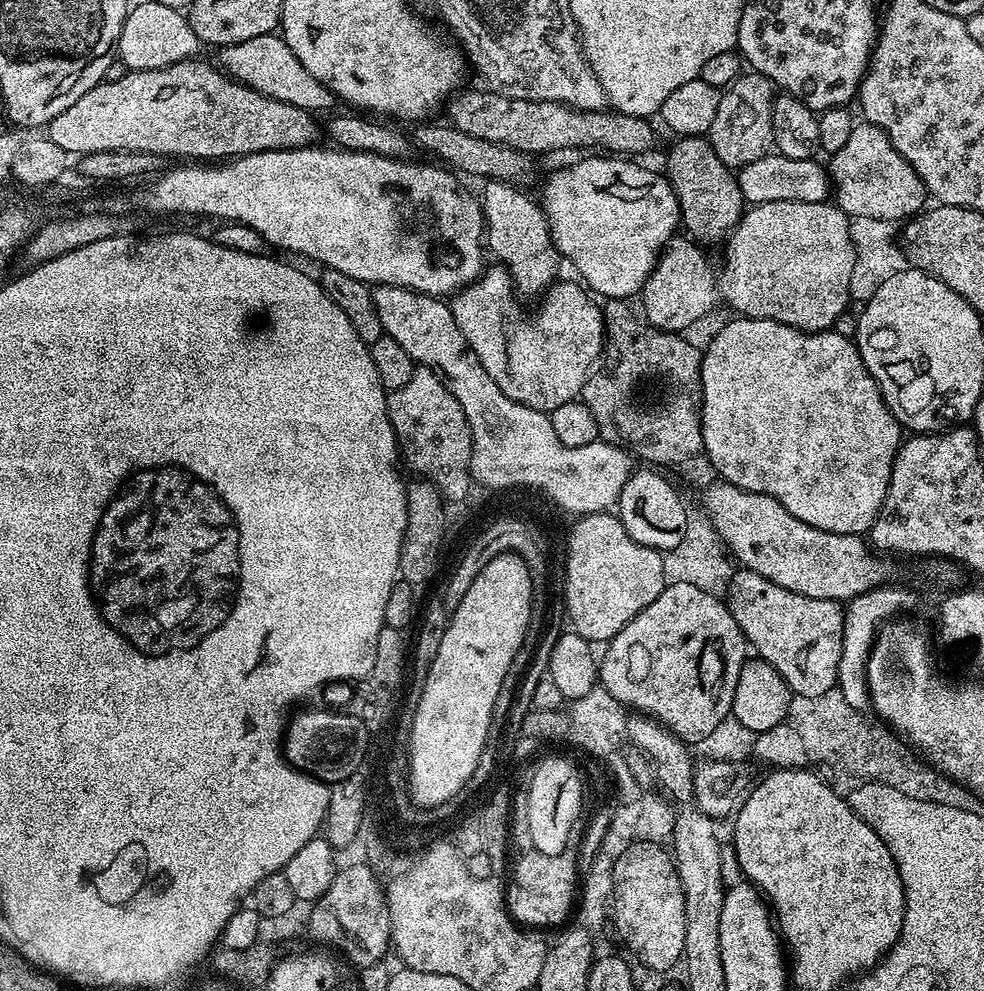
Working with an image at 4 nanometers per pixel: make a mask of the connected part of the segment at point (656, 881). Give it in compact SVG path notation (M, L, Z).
M652 841L629 846L613 866L615 884L614 922L624 944L645 964L656 972L664 972L681 963L684 955L684 896L686 888L680 885L682 876L676 872L676 861L667 847Z

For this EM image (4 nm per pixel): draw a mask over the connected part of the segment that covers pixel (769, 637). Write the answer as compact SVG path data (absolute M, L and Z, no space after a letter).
M747 570L733 571L730 586L726 593L726 603L734 622L738 622L740 633L750 645L759 659L770 662L778 674L787 682L789 688L797 696L818 698L818 694L826 694L837 687L838 664L842 658L842 632L844 630L845 605L838 600L819 600L806 598L806 594L794 594L794 590L786 590L770 578L762 578L762 574Z

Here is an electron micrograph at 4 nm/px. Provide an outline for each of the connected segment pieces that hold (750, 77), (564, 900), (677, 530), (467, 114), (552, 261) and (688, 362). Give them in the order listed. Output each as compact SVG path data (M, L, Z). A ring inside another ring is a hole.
M753 71L740 75L733 84L721 91L718 114L714 114L714 122L706 138L714 146L714 154L718 154L728 168L742 169L773 151L772 102L777 95L772 81Z
M533 850L523 853L519 859L512 872L512 881L506 884L508 910L513 920L532 930L545 930L562 923L564 919L567 921L573 915L578 900L576 856L572 850L558 854L542 854Z
M652 466L643 467L637 467L626 482L626 486L622 486L618 515L626 526L630 538L634 538L634 542L647 548L655 548L657 552L663 554L678 546L678 542L682 542L686 534L689 509L684 508L675 486L660 473L663 471Z
M496 90L463 92L451 101L453 104L452 109L451 104L447 109L447 123L474 138L498 142L519 152L537 154L536 152L560 152L563 148L588 148L584 150L596 149L608 154L640 158L643 152L650 151L656 144L656 132L642 116L631 116L615 110L587 112L558 102L519 100Z
M490 180L483 185L484 205L482 211L486 221L486 244L496 251L501 265L512 275L512 283L521 294L539 297L557 283L560 272L561 253L556 251L552 231L543 207L527 196L527 191L507 180Z
M609 299L603 305L604 314L604 330L606 333L606 347L602 353L602 363L589 375L588 380L584 384L582 399L586 406L590 406L590 410L594 414L594 422L598 422L598 430L600 431L600 439L607 444L616 444L619 448L627 448L633 453L639 454L644 452L647 463L664 466L660 464L672 464L678 466L688 457L697 456L703 451L704 439L701 430L701 358L703 353L701 349L688 345L680 334L675 332L661 332L659 328L649 326L639 315L636 316L627 308L624 300Z

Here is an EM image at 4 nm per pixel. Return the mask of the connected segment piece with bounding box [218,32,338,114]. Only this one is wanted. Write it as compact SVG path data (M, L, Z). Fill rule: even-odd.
M267 32L266 34L262 34L258 38L246 38L246 42L238 42L237 44L225 44L223 47L219 49L220 52L220 60L218 59L218 64L223 71L227 72L229 76L232 77L233 80L236 80L239 84L245 84L247 88L253 88L254 90L258 90L264 96L269 96L270 98L274 98L278 102L290 102L292 106L298 106L306 110L307 112L311 112L313 114L321 114L320 112L327 113L329 110L327 108L332 108L334 106L337 107L338 101L336 96L327 88L325 84L322 82L318 82L318 78L314 78L314 74L310 74L310 70L306 70L306 66L302 66L302 62L298 62L298 54L294 54L294 50L290 50L290 46L288 43L284 41L283 35L273 34Z

